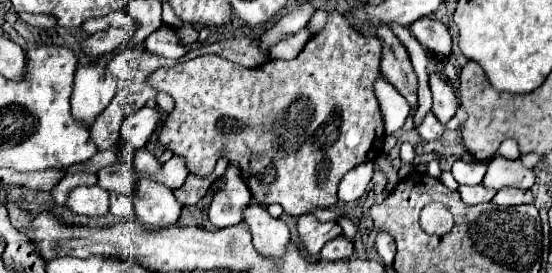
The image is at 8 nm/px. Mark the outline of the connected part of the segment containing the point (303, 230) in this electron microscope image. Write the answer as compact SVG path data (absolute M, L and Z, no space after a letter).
M302 214L298 218L298 234L310 256L316 256L322 246L342 234L336 222L320 222L314 214Z

